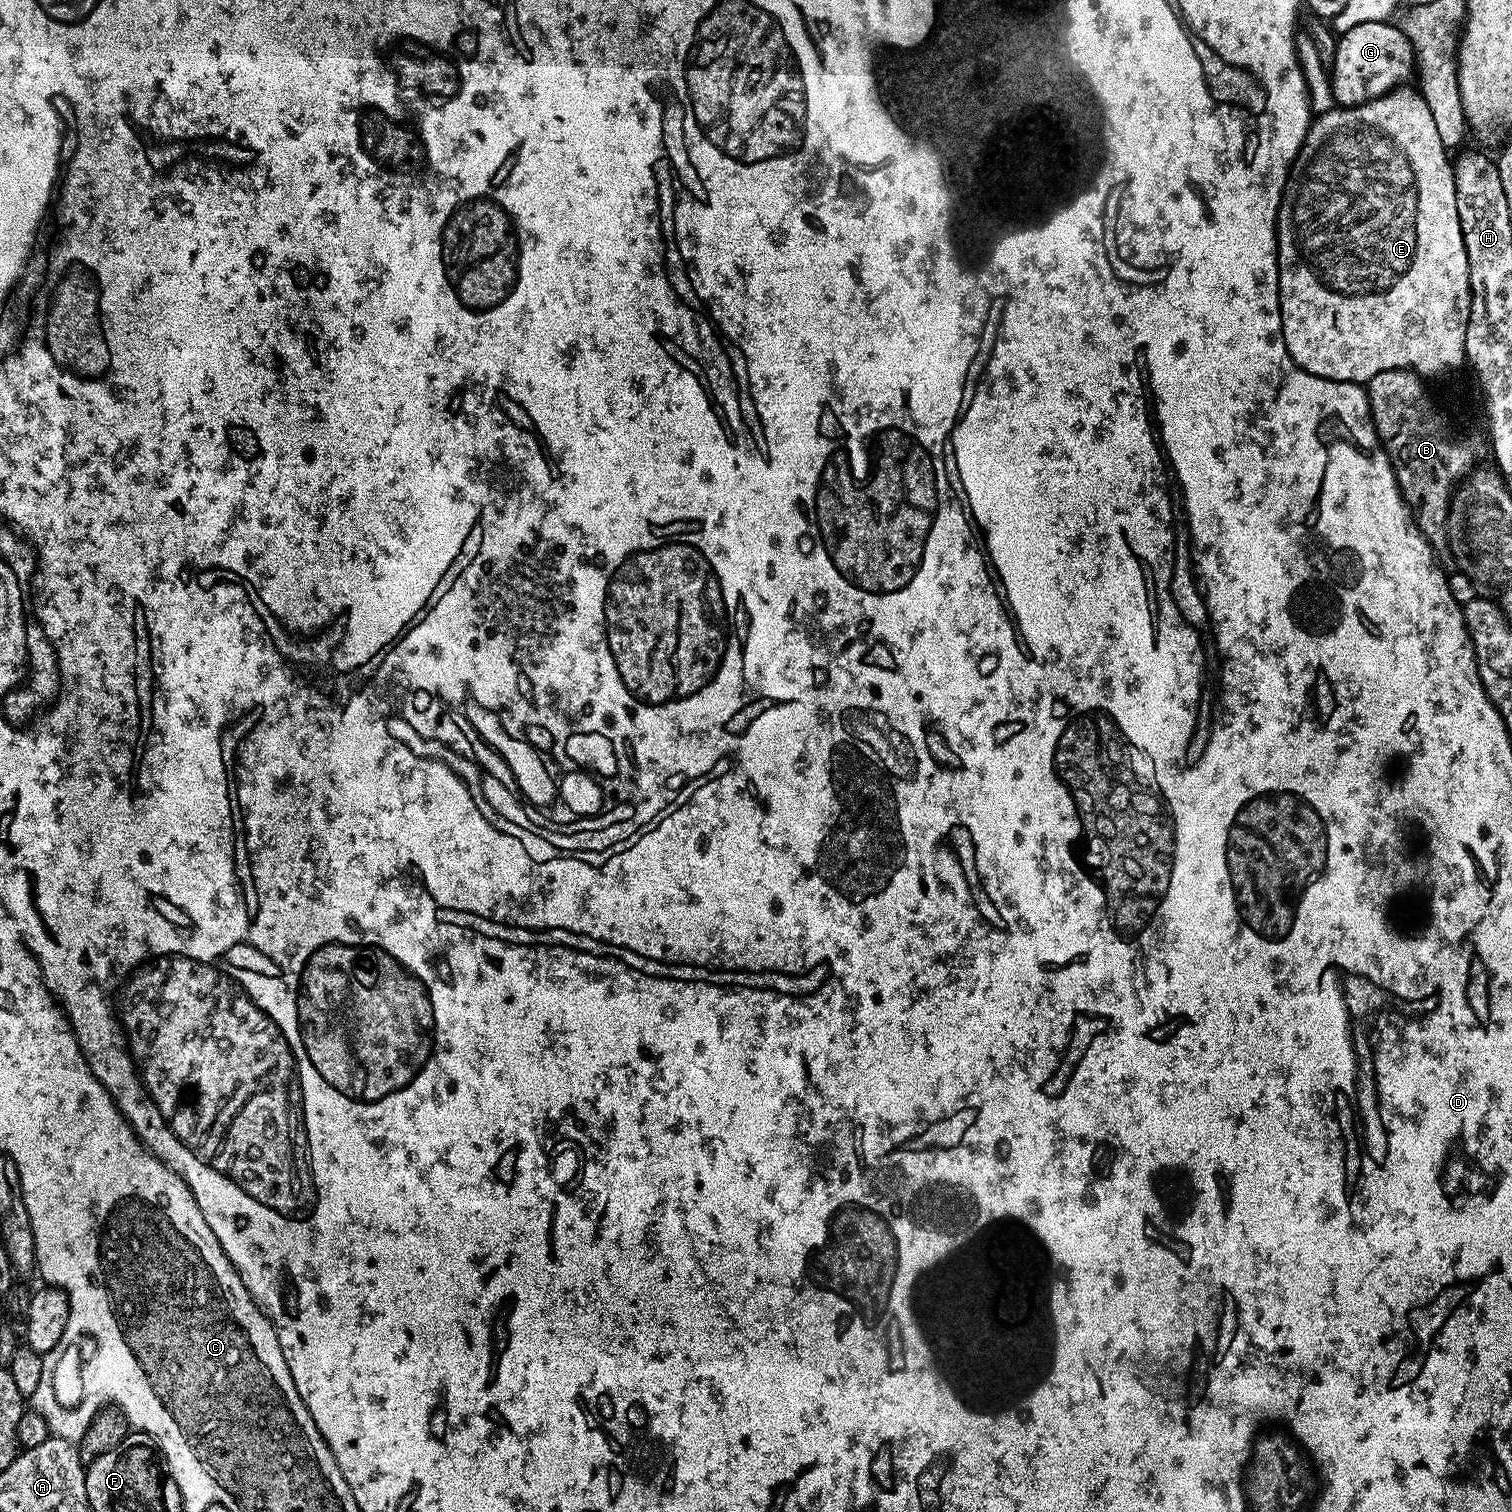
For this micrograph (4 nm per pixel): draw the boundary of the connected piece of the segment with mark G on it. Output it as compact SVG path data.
M1387 20L1363 22L1348 29L1336 41L1336 53L1330 56L1332 100L1337 105L1353 108L1385 96L1401 87L1408 75L1414 72L1412 43L1406 38L1403 27Z

